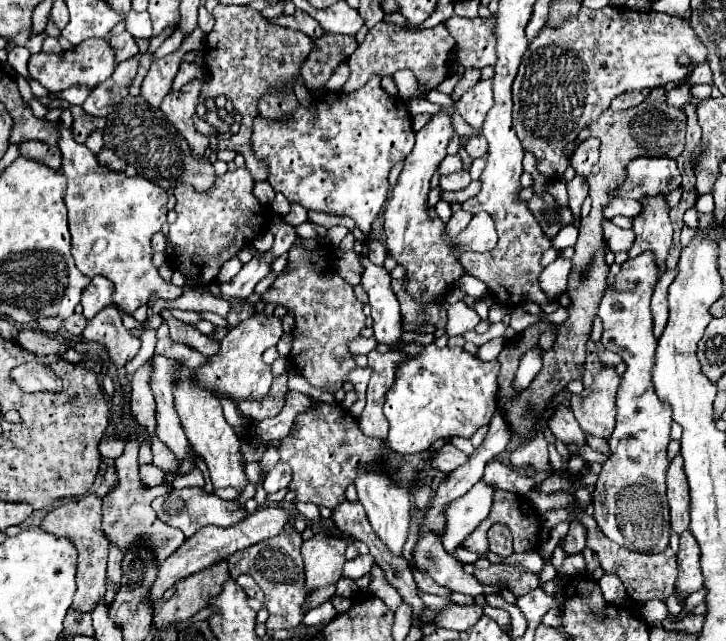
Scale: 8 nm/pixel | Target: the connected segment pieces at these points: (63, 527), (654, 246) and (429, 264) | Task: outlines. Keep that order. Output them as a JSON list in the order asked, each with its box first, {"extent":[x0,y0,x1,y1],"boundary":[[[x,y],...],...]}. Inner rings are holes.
[{"extent":[42,493,108,611],"boundary":[[[88,493],[80,499],[64,499],[60,501],[42,521],[44,531],[54,535],[66,535],[76,543],[78,549],[78,573],[76,573],[76,595],[74,609],[92,611],[96,601],[106,593],[106,561],[108,561],[108,539],[102,535],[102,499],[96,493]]]},{"extent":[628,195,672,273],"boundary":[[[664,195],[642,199],[642,213],[634,217],[632,231],[636,233],[636,241],[628,251],[630,257],[636,257],[644,251],[652,251],[656,257],[658,273],[666,271],[666,257],[672,245],[672,225],[670,225],[670,209],[664,201]]]},{"extent":[384,107,496,303],"boundary":[[[454,107],[442,109],[438,115],[432,115],[430,123],[416,133],[416,145],[406,157],[404,171],[400,173],[392,197],[384,209],[386,249],[396,263],[406,269],[406,291],[418,303],[436,303],[448,293],[448,289],[454,289],[454,283],[464,275],[460,265],[460,255],[464,251],[474,249],[476,253],[482,253],[494,249],[496,245],[496,229],[488,213],[476,213],[470,225],[462,229],[458,237],[448,237],[446,223],[428,213],[430,179],[440,161],[446,157],[446,145],[454,135],[450,121],[452,113]]]}]

